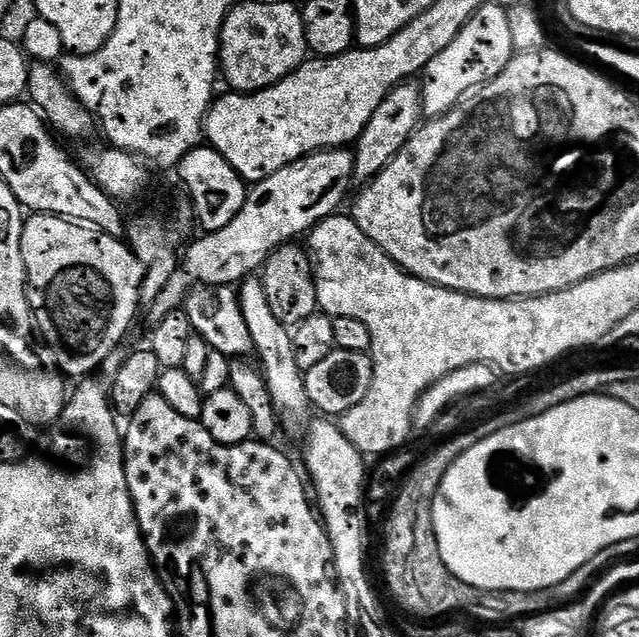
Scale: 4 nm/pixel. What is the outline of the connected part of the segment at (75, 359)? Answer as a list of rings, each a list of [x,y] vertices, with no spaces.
[[[36,213],[25,218],[22,254],[30,312],[45,348],[50,350],[67,378],[82,379],[98,371],[108,353],[127,340],[126,332],[134,316],[140,312],[141,283],[145,279],[140,259],[125,240],[108,235],[102,229],[70,221],[67,217],[54,217],[51,213]]]

